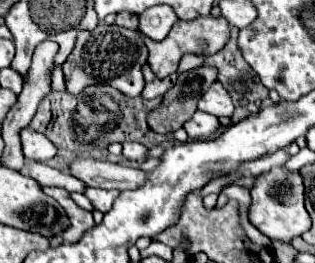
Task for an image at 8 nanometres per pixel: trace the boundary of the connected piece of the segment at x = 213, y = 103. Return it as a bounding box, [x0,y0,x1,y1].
[199,81,233,117]

